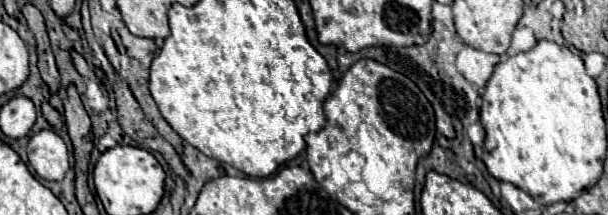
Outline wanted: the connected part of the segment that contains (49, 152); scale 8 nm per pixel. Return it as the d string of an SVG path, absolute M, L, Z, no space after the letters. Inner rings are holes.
M40 131L30 137L28 161L46 181L62 181L70 167L66 143L54 131Z

